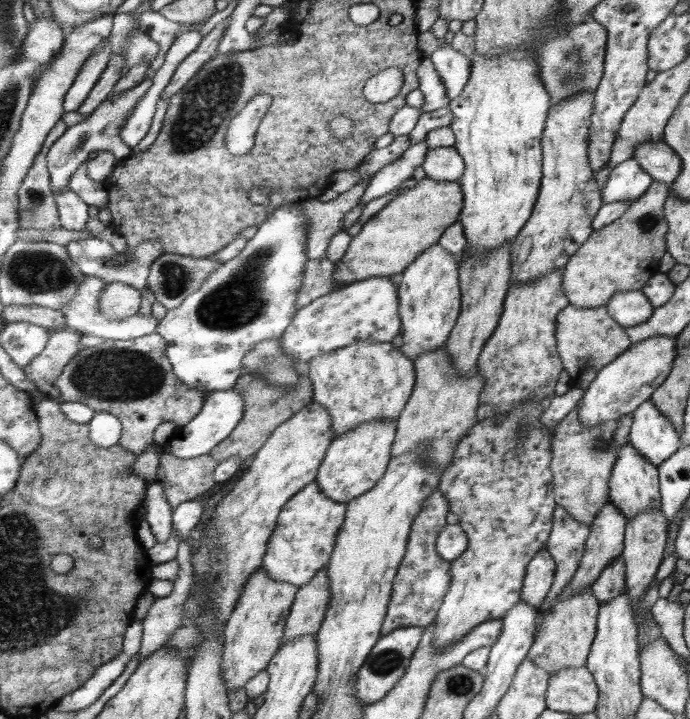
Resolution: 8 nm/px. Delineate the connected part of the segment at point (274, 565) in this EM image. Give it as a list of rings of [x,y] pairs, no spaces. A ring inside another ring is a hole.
[[[317,480],[294,496],[286,504],[278,528],[269,542],[264,566],[270,577],[278,582],[290,582],[300,589],[314,581],[333,559],[347,512],[348,504],[330,498]]]

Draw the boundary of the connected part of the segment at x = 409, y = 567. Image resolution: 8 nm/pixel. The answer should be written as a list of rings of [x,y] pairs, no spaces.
[[[438,489],[426,499],[422,512],[414,521],[409,551],[395,581],[392,603],[382,631],[383,636],[403,627],[428,628],[434,625],[440,615],[453,584],[453,563],[446,560],[438,550],[438,539],[448,525],[450,511],[449,496]]]

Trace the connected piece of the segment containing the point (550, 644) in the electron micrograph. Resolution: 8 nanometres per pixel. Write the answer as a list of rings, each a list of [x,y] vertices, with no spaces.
[[[592,586],[570,595],[568,599],[560,600],[560,603],[552,606],[548,615],[544,616],[527,658],[549,675],[563,668],[585,666],[596,636],[599,607],[600,600],[594,597]]]

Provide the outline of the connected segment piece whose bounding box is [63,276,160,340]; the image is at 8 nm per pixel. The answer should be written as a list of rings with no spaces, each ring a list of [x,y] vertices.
[[[89,276],[82,283],[77,297],[63,308],[64,314],[67,316],[67,326],[70,330],[76,330],[83,335],[101,336],[105,340],[136,340],[157,332],[160,322],[152,315],[157,296],[150,287],[143,291],[141,312],[120,319],[110,317],[101,311],[101,298],[106,287],[109,287],[109,283],[98,277]]]

